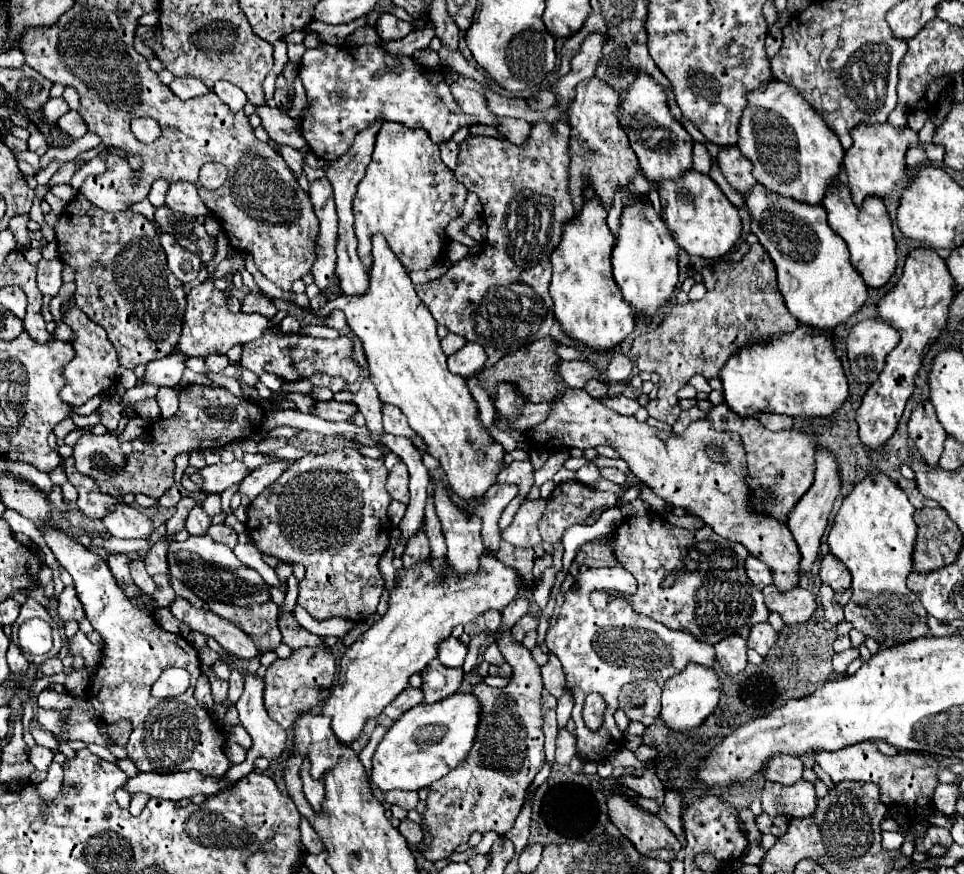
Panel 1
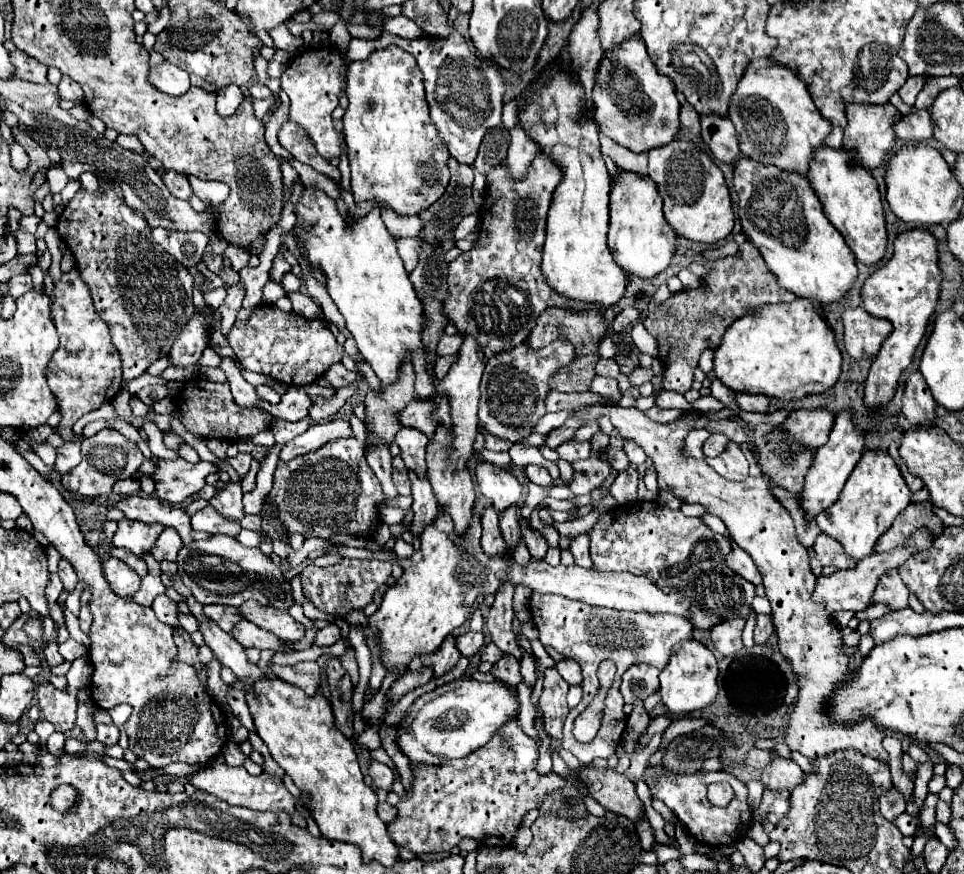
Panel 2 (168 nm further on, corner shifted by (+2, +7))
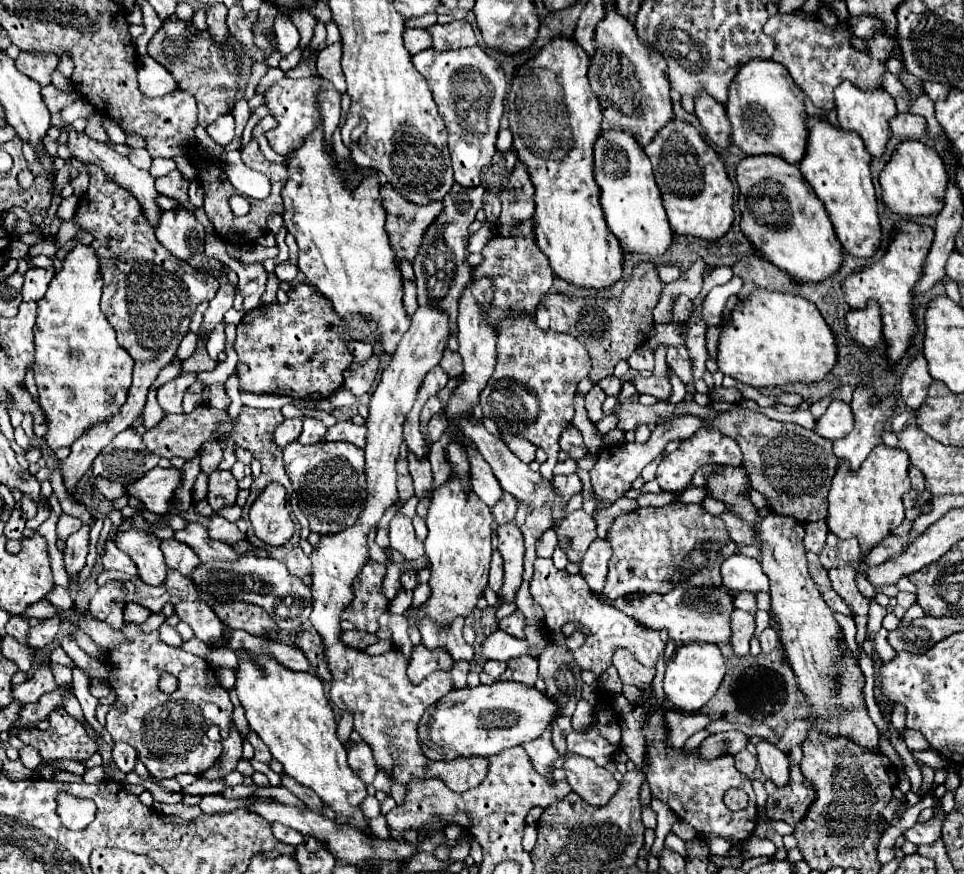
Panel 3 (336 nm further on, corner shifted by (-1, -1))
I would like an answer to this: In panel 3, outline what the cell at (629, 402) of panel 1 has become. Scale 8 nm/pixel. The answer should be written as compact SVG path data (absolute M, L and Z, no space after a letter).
M611 375L611 377L601 379L599 387L605 391L605 395L617 395L621 391L621 381L615 375Z

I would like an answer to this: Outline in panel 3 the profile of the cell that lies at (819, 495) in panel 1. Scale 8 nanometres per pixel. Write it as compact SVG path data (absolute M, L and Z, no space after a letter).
M867 377L865 383L859 385L859 387L855 389L855 393L853 393L853 401L851 401L851 411L853 411L853 417L855 417L855 427L853 427L853 431L851 431L847 437L837 439L837 441L833 443L833 453L835 453L835 457L841 459L841 461L849 461L849 469L851 469L851 471L857 471L857 469L861 467L861 463L867 459L867 455L873 451L873 447L877 447L877 445L883 443L881 435L883 435L885 423L887 423L887 419L893 417L895 395L883 399L883 401L877 403L875 407L869 405L869 399L871 399L871 397L873 397L871 377Z

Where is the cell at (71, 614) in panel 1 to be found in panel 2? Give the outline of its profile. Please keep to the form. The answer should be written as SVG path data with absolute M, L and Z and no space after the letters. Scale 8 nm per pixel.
M60 559L60 565L58 565L58 575L60 575L60 579L62 579L62 583L64 583L64 589L66 591L72 591L74 587L76 587L76 571L74 571L74 567L72 567L72 563L68 561L68 559Z

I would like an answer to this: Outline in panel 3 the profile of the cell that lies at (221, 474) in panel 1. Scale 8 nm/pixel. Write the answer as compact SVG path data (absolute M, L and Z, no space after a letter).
M155 467L145 473L139 481L127 485L127 495L143 501L145 509L157 515L169 513L177 507L175 493L181 487L181 469Z

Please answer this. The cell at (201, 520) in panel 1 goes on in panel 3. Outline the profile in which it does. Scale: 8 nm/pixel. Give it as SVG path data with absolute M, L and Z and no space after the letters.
M217 513L209 517L207 531L209 531L209 537L213 537L213 539L217 539L217 541L227 541L229 545L243 539L243 535L239 533L237 525L231 523L231 521L227 521L227 519L223 519L223 517L217 515Z

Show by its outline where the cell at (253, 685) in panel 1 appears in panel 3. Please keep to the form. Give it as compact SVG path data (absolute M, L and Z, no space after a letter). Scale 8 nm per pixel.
M181 601L175 605L175 613L195 631L195 637L203 643L213 643L221 637L221 621L209 609L209 605L205 605L205 601Z

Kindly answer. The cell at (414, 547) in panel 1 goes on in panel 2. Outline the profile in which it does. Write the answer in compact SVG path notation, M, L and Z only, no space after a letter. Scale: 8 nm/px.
M410 471L410 483L412 483L412 511L414 511L414 521L412 521L412 533L418 537L422 529L434 521L438 515L438 501L434 497L432 485L428 477L418 477L414 471Z

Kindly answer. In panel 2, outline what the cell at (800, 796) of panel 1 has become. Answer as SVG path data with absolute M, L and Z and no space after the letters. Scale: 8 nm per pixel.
M772 757L770 765L762 771L762 783L768 789L788 789L792 791L794 785L802 781L802 769L792 761L784 757Z

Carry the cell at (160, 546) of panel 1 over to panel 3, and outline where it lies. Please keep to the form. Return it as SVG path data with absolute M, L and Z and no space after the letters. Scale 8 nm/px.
M165 539L161 543L161 551L165 555L167 567L177 569L185 577L189 577L189 573L201 563L189 545L183 545L181 541L175 541L175 539Z

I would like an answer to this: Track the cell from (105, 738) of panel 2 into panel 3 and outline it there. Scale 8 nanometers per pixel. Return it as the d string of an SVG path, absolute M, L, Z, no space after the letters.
M119 741L113 743L113 761L115 761L115 765L117 765L123 773L127 773L127 771L133 769L135 759L137 759L137 755L135 755L135 749L133 749L131 745L119 743Z

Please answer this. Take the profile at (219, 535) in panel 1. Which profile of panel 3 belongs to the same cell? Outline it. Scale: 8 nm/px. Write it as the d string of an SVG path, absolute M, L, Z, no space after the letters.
M217 469L209 479L215 479L213 483L209 481L209 495L207 495L207 501L213 507L213 511L219 513L225 507L233 507L239 493L239 485L233 473Z

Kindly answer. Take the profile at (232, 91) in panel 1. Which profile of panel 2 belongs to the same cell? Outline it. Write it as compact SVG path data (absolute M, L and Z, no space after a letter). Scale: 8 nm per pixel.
M228 85L222 89L222 93L218 93L218 99L216 99L216 111L220 117L230 117L236 113L238 105L244 101L244 95L242 95L242 89L236 87L236 85Z

